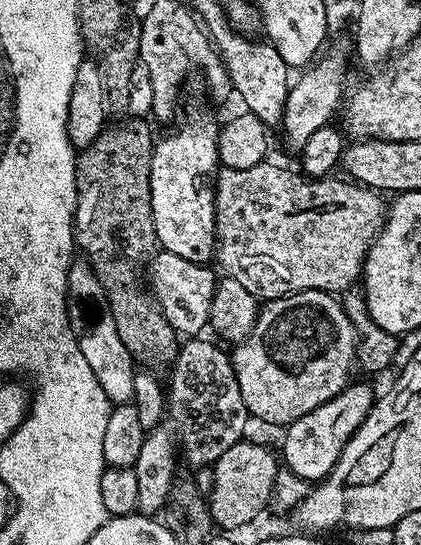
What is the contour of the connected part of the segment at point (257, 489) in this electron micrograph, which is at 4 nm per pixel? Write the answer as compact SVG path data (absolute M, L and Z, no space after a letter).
M243 438L212 464L214 481L208 489L208 503L210 516L219 529L242 528L272 504L274 483L278 481L280 471L279 457L275 453L274 456L264 445Z

